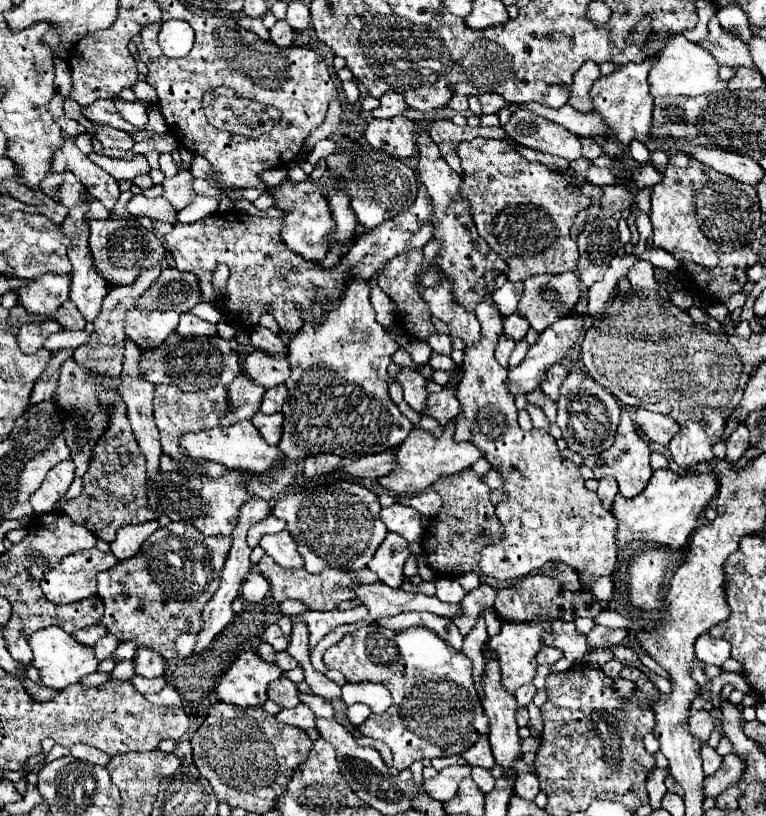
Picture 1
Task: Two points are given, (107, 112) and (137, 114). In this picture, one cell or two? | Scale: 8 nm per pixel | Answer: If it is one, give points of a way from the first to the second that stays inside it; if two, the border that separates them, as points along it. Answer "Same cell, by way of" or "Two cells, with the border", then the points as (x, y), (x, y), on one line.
Two cells, with the border (112, 99), (118, 107), (119, 113), (129, 123), (141, 129)

